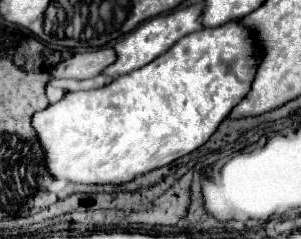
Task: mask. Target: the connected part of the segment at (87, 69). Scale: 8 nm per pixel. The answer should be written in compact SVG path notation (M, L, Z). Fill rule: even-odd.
M96 48L90 52L74 54L50 70L54 78L94 78L116 60L112 48Z

